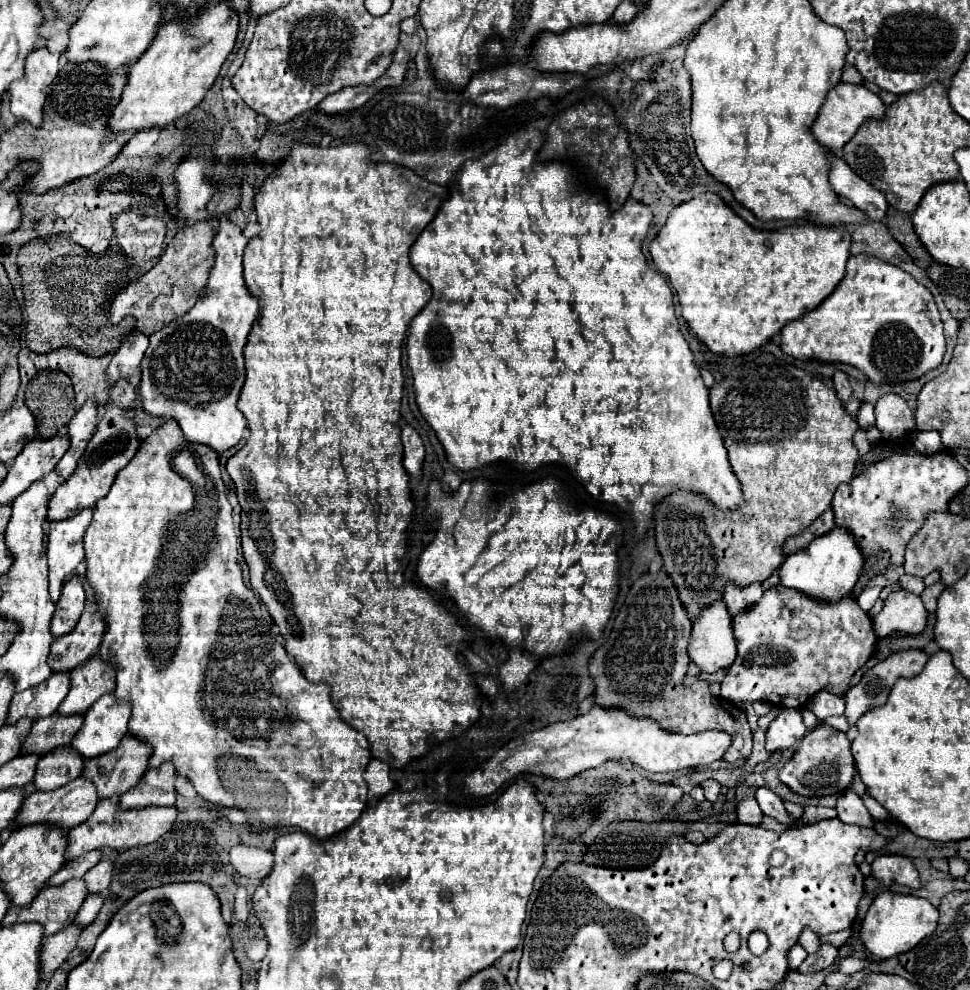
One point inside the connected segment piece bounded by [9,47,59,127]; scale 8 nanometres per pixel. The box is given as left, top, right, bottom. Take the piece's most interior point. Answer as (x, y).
(28, 94)

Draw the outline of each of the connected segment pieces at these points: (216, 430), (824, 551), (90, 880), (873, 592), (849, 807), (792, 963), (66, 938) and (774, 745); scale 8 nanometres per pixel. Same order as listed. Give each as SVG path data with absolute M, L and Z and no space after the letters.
M221 217L219 231L213 239L217 259L209 275L205 295L201 295L195 307L187 315L183 315L177 323L169 323L149 337L149 347L141 363L143 375L139 395L143 399L143 409L153 417L175 419L185 437L189 437L189 441L209 445L219 453L225 453L227 449L235 447L243 439L247 427L245 415L241 415L241 411L237 409L237 399L245 381L243 347L251 331L251 325L259 315L257 297L253 297L243 279L243 249L247 243L249 239L241 233L241 229L233 225L227 217Z
M835 527L829 535L813 539L805 551L785 557L785 563L779 569L781 585L819 601L839 601L847 597L863 569L863 555L855 545L857 543L853 543L853 537L845 529Z
M111 851L111 853L105 855L105 857L103 857L91 871L87 871L87 875L85 875L83 879L87 881L89 893L105 893L105 891L109 889L117 853L119 853L119 851Z
M867 587L859 597L857 597L857 603L863 611L869 613L869 609L875 605L875 601L879 599L879 587Z
M851 789L843 791L841 797L837 799L837 813L843 823L853 823L859 827L875 827L873 817L869 815L867 807L863 805L861 797L857 797Z
M799 943L793 945L791 951L789 951L789 967L791 969L797 969L805 961L805 957L807 957L807 951Z
M69 925L45 939L43 951L41 951L41 973L53 973L61 967L61 963L67 959L67 955L75 949L79 939L81 927Z
M781 709L779 717L771 721L765 733L767 735L765 747L769 753L785 751L793 747L805 733L807 733L807 727L803 725L801 711L799 709Z

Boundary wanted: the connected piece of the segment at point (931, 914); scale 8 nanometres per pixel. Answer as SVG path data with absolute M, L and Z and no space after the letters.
M867 877L865 887L869 893L875 893L875 899L863 919L863 927L861 927L861 941L867 947L867 951L871 955L875 955L877 959L889 959L901 953L911 951L923 937L931 935L937 927L937 919L939 919L939 911L921 897L913 897L913 895L899 895L899 893L889 893L877 879Z

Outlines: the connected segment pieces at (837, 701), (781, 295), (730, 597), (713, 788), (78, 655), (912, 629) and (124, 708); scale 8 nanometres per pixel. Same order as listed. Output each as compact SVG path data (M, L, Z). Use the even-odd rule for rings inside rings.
M819 691L819 693L809 701L807 707L815 713L815 717L817 717L819 721L823 721L823 719L827 719L827 717L831 717L831 715L843 715L845 701L843 701L841 697L837 697L837 695L833 695L833 693L829 693L829 691Z
M705 193L677 205L661 231L649 245L649 253L657 271L669 277L681 303L681 317L689 331L705 343L705 347L719 357L747 355L763 347L789 321L813 311L825 297L833 293L845 277L845 265L851 247L851 237L839 229L825 229L815 225L783 227L781 231L753 231L739 219L717 195Z
M753 583L749 587L745 587L745 591L741 591L739 587L727 587L725 589L725 605L731 617L735 617L737 613L747 611L749 607L757 605L759 599L763 595L763 587L759 583Z
M707 779L707 781L701 783L701 787L703 787L703 791L705 791L705 799L707 799L709 803L715 803L717 797L719 797L719 793L721 793L721 785L719 785L717 781L713 781L713 779Z
M85 583L85 611L77 623L77 627L67 633L65 637L57 637L51 647L49 667L53 671L71 671L73 667L85 663L87 659L95 657L105 633L105 619L97 607L97 599L93 587Z
M903 589L889 595L883 611L873 619L873 627L879 637L887 637L893 631L919 635L923 633L925 625L927 625L927 609L921 597Z
M113 693L103 695L89 707L89 711L85 711L85 723L71 745L83 755L83 759L111 751L125 737L129 717L129 701L117 701Z

